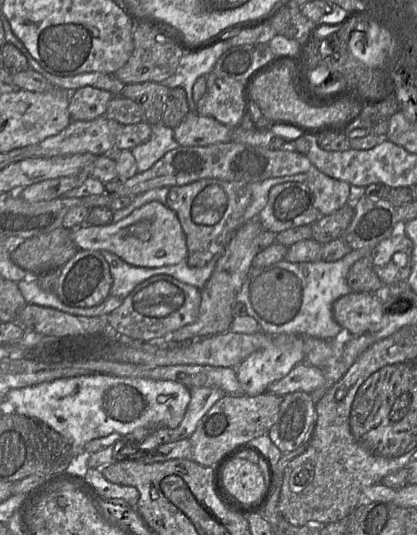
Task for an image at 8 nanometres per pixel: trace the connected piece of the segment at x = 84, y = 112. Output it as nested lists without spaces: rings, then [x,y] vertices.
[[[85,86],[70,93],[68,111],[73,121],[92,121],[105,114],[108,102],[114,96],[102,89]]]

